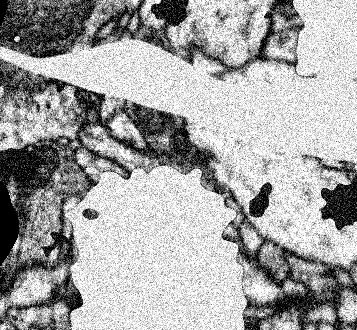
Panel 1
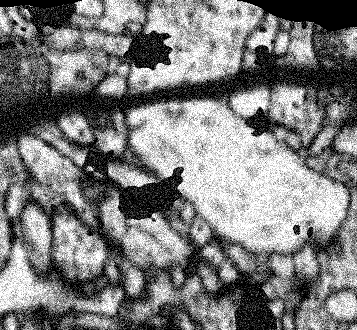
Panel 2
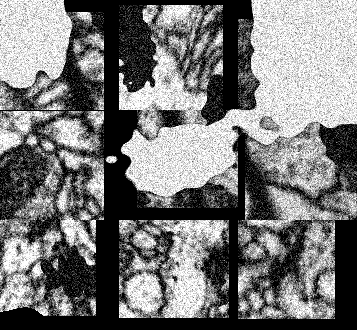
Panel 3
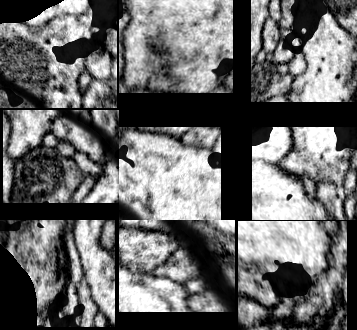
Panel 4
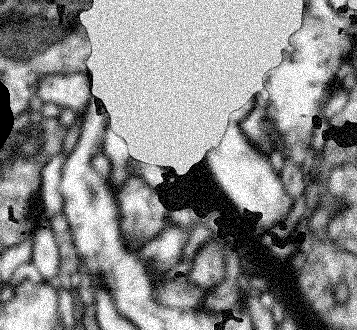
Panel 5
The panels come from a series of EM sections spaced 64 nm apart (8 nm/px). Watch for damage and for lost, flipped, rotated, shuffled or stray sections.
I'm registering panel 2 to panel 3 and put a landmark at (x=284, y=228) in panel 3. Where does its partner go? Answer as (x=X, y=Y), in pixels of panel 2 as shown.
(x=290, y=239)

